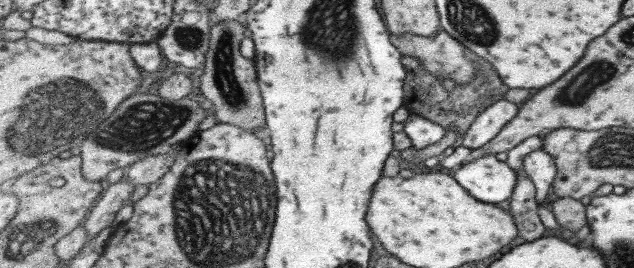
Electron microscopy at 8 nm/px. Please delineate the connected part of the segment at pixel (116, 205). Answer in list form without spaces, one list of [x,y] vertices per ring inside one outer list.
[[[123,177],[117,183],[109,186],[101,195],[98,203],[83,223],[88,233],[88,241],[93,241],[99,235],[99,231],[115,225],[114,221],[117,213],[123,209],[123,206],[133,203],[131,197],[133,197],[134,186]]]

